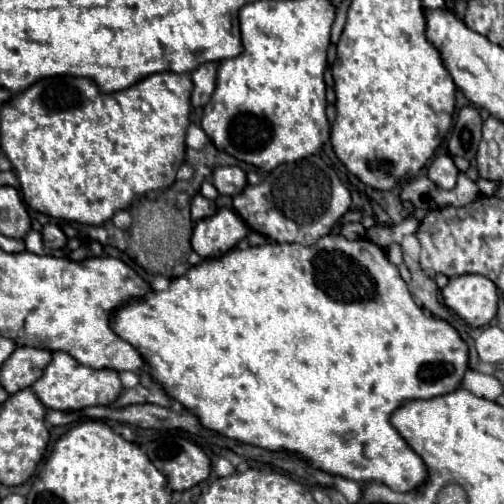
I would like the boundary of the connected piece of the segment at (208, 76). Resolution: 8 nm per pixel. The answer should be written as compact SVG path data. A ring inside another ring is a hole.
M204 63L196 71L192 71L192 81L194 81L192 105L194 107L202 107L210 101L210 95L214 91L214 81L216 81L216 69L218 69L216 63Z

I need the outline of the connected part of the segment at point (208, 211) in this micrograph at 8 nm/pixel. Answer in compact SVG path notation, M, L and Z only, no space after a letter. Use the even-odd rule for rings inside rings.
M200 193L194 197L192 201L192 219L198 221L198 219L204 219L204 217L210 217L216 213L216 203L202 197Z

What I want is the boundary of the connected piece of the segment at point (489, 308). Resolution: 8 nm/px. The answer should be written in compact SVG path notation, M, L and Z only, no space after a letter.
M484 275L452 277L442 289L442 299L472 329L484 327L496 317L498 291L496 285Z

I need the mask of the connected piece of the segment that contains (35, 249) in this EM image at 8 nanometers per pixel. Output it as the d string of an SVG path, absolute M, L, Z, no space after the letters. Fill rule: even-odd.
M30 229L30 231L28 231L28 235L24 237L24 241L26 241L26 249L28 249L28 251L32 251L32 253L38 253L38 255L42 255L42 253L44 253L42 237L40 237L40 233L38 233L38 231Z

